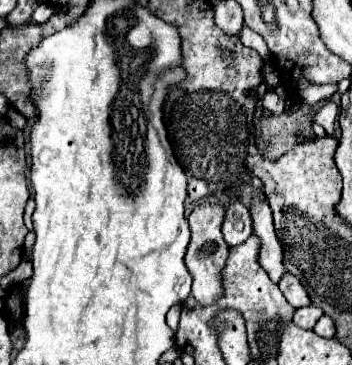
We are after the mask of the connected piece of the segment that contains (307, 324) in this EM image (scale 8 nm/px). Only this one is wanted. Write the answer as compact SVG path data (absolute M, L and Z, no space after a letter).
M308 305L308 307L300 307L300 309L296 309L292 321L294 321L298 327L302 327L302 329L312 329L312 327L316 325L316 321L318 321L322 315L324 315L324 313L322 313L320 307L316 307L316 305Z

